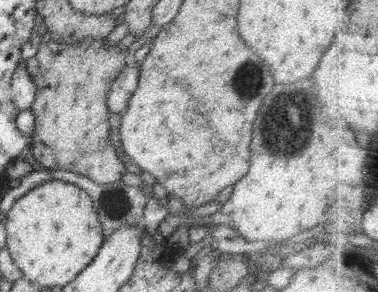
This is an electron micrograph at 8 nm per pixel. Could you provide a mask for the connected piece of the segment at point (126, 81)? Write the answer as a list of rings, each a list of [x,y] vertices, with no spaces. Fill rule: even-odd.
[[[138,64],[127,65],[119,75],[112,81],[112,86],[107,98],[109,112],[122,114],[124,108],[128,106],[130,96],[134,94],[136,86],[138,86],[138,76],[140,76],[140,68]]]

